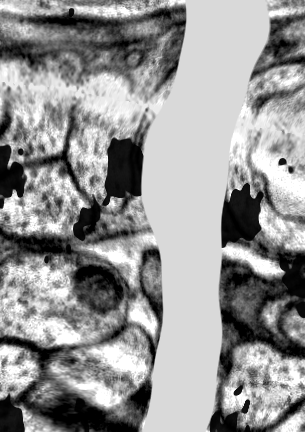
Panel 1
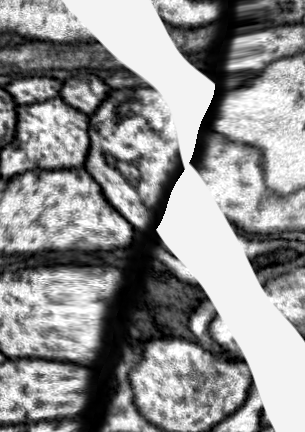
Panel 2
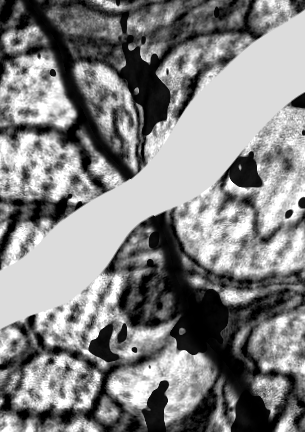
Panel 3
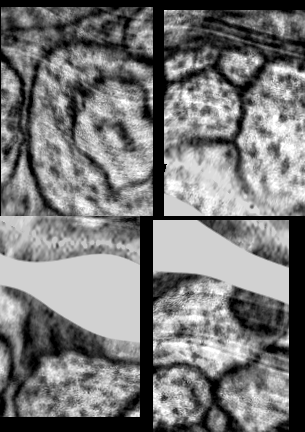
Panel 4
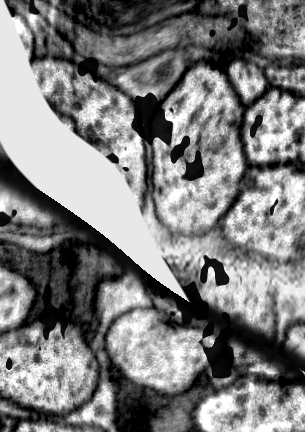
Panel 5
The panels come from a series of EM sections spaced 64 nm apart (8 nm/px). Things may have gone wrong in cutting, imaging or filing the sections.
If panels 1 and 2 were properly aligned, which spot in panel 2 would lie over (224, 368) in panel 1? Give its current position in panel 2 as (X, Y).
(130, 358)

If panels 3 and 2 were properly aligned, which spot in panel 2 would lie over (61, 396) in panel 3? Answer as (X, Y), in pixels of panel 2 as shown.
(41, 402)

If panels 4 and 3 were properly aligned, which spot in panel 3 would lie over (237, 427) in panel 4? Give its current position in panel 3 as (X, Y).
(136, 418)

